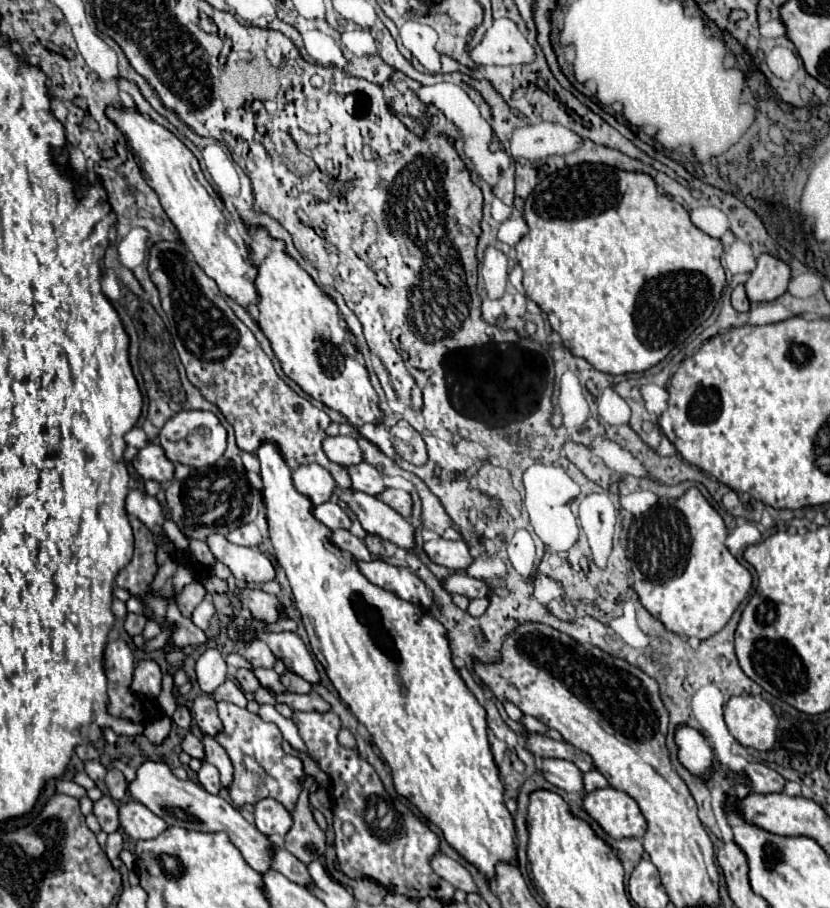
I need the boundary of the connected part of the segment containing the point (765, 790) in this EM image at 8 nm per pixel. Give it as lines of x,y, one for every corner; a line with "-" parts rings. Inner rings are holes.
753,762
743,772
747,774
747,780
753,792
757,794
775,794
775,792
783,792
785,788
785,778
779,772
767,768
765,764

